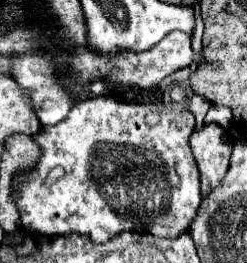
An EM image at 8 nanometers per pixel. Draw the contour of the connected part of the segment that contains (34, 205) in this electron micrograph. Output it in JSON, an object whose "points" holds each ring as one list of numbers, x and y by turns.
{"points":[[96,96,84,102,78,102,72,108,72,114,68,114,62,122,58,122,56,126,44,126,38,134,34,134,34,142,42,148,42,156,38,160,38,164,34,166,34,170,28,176,16,176,16,196,18,196,18,210,20,210,20,218,22,218,22,228,30,234,40,234,40,236,64,236,64,234,88,234,94,242,106,242,108,238,112,238,118,232,124,230,148,230,154,236,168,236,168,238,176,238,176,234,182,234,184,230,188,230,190,222,196,216,196,210,200,206,202,194,200,194,200,180,198,180,198,168,194,164,190,146,188,146,188,138,192,134,192,130,196,128,194,116,188,112,186,106,180,104,128,104,122,100,114,100,112,96]]}

